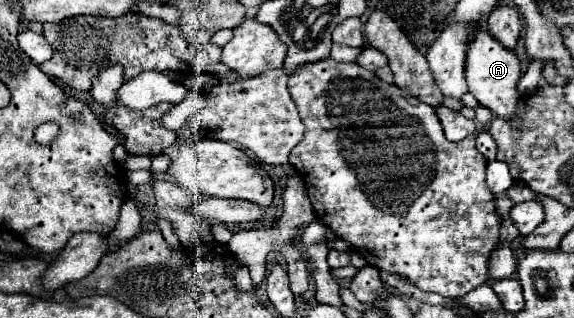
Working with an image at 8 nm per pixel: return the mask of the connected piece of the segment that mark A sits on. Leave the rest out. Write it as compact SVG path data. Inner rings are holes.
M478 30L474 40L470 42L470 50L468 50L468 58L466 58L468 88L474 94L474 98L478 100L478 104L484 108L490 108L496 116L510 120L516 114L516 106L518 106L518 98L520 98L520 92L518 92L520 78L522 78L522 66L520 66L520 60L516 58L516 54L512 50L506 50L488 32Z

